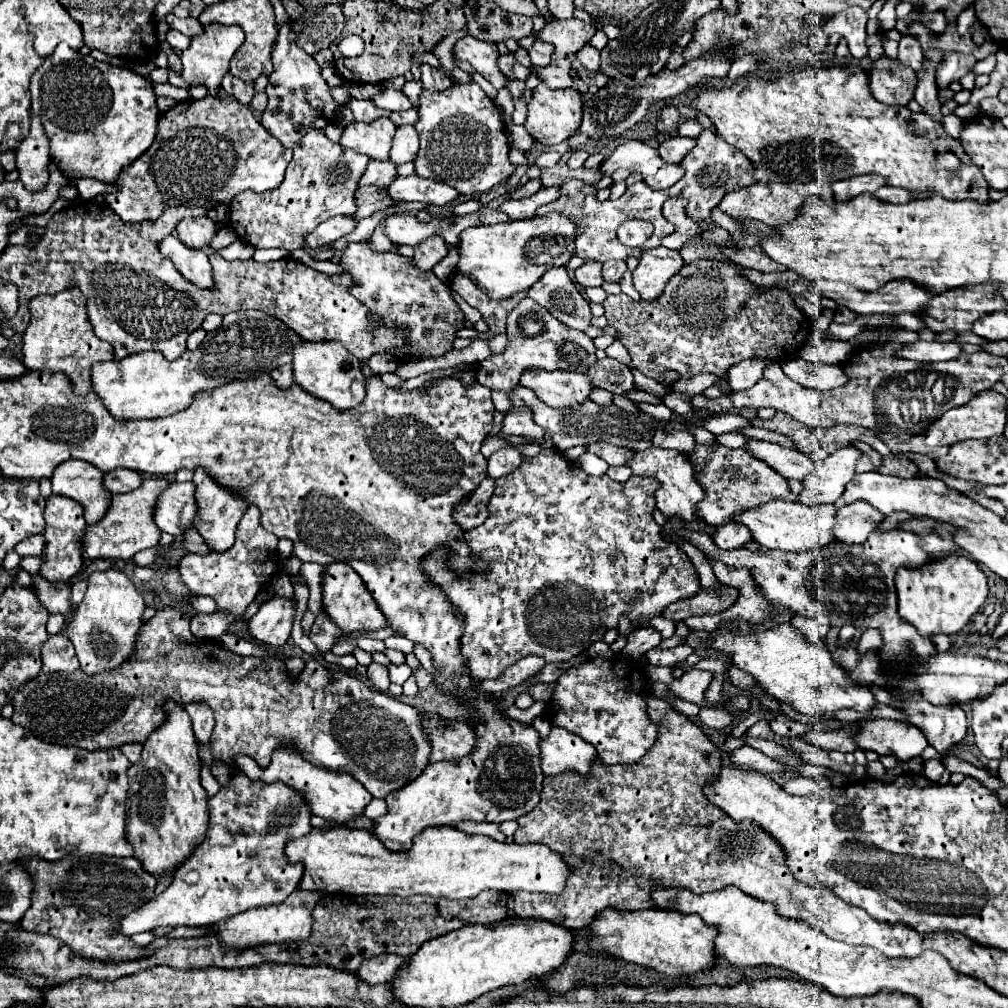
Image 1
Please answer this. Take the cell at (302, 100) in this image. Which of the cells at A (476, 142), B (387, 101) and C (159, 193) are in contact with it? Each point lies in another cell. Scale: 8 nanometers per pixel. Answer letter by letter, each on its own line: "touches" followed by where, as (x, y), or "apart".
A: apart
B: apart
C: touches (272, 135)

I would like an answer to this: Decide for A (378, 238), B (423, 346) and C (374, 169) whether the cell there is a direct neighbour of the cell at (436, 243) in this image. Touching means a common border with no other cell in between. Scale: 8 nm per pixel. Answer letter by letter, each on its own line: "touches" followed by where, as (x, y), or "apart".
A: apart
B: touches (419, 268)
C: apart

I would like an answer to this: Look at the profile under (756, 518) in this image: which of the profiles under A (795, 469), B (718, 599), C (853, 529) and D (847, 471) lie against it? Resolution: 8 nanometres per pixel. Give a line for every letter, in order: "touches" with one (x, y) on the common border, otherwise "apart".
A: apart
B: apart
C: touches (834, 523)
D: touches (815, 505)

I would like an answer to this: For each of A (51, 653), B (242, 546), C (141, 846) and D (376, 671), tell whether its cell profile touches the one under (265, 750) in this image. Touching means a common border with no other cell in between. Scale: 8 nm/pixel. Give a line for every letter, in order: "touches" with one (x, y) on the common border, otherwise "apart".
A: touches (59, 672)
B: touches (195, 635)
C: touches (165, 715)
D: touches (375, 688)

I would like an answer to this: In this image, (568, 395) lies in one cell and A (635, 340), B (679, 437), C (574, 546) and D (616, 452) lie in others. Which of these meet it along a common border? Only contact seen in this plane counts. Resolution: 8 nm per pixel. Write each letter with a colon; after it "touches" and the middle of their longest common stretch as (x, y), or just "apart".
A: apart
B: touches (546, 403)
C: apart
D: apart

